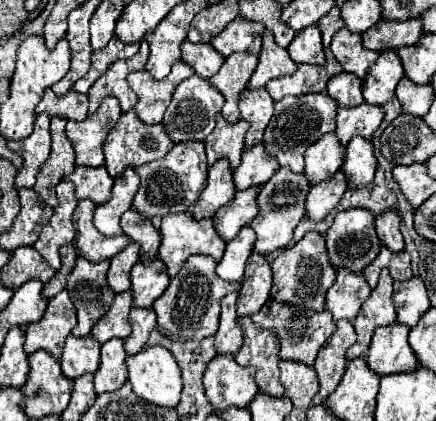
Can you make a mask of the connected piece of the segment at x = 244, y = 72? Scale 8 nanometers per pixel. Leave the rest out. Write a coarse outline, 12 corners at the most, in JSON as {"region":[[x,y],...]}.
{"region":[[237,52],[225,58],[209,80],[225,96],[221,116],[239,120],[237,100],[257,56]]}

